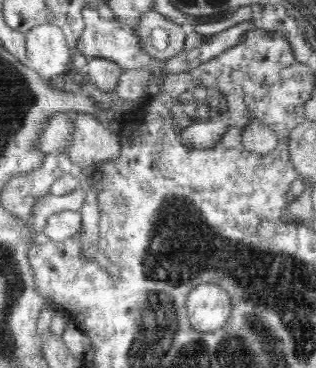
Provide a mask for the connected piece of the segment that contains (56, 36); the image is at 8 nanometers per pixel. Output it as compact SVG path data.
M55 23L33 26L24 33L28 66L33 67L41 79L71 70L73 50L67 46L64 32Z

